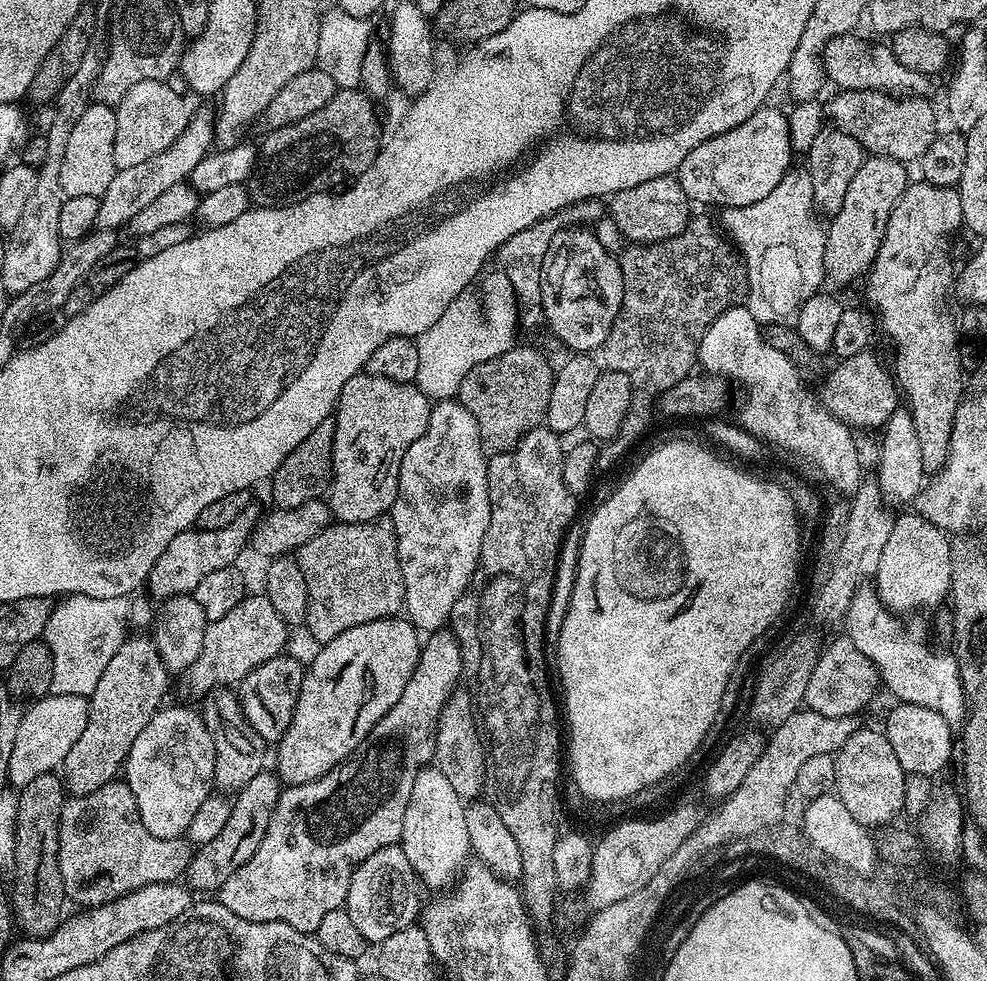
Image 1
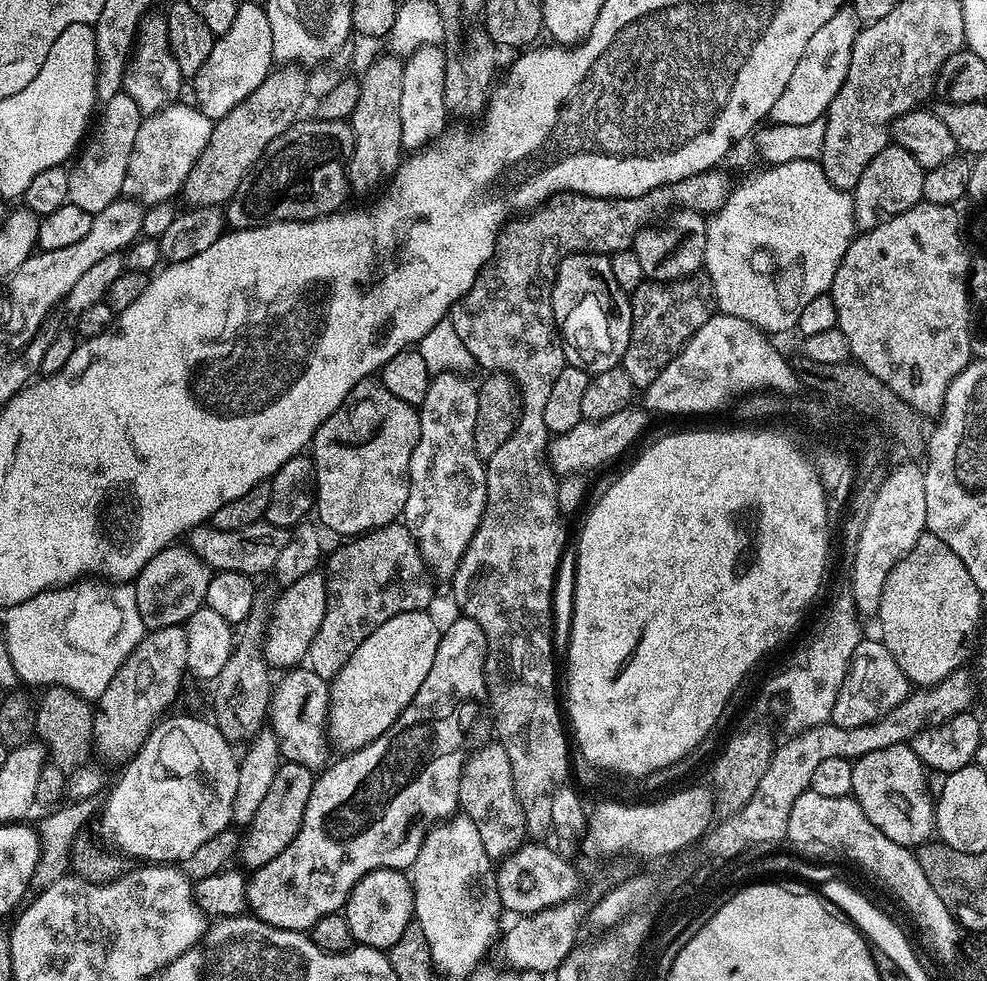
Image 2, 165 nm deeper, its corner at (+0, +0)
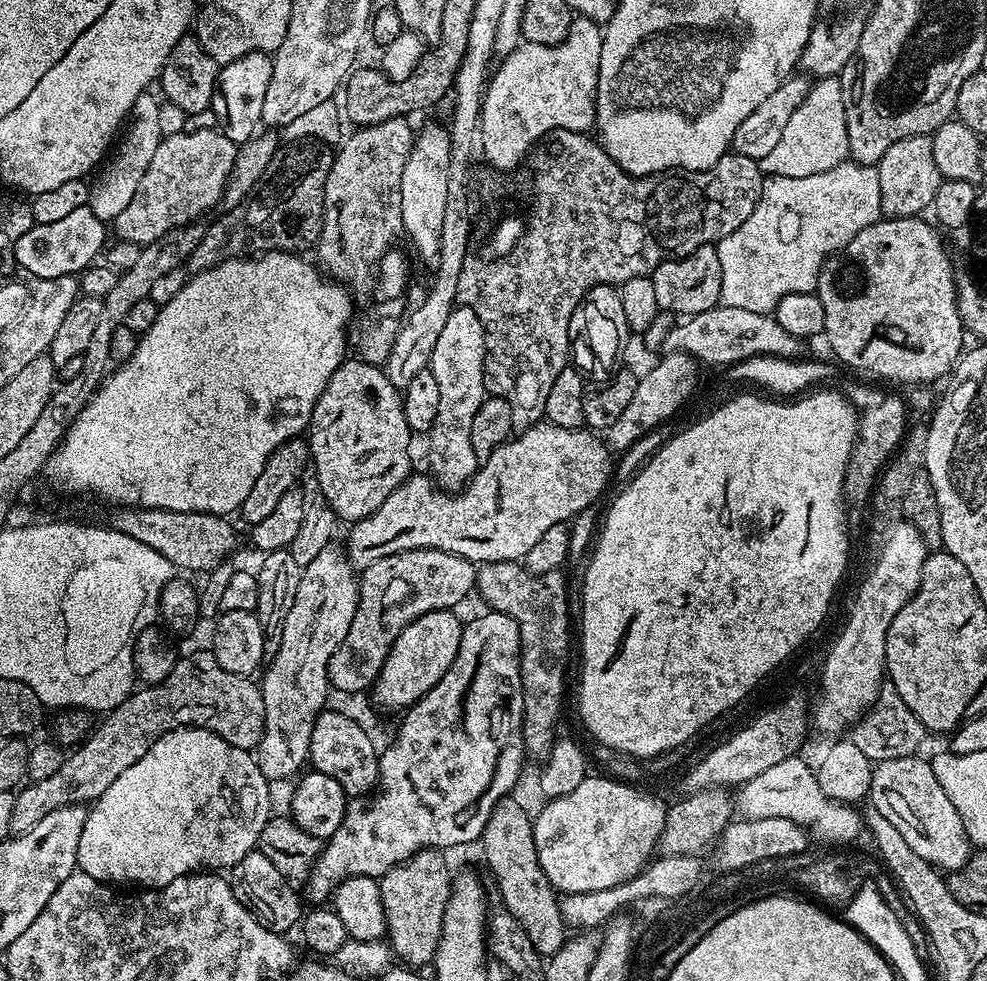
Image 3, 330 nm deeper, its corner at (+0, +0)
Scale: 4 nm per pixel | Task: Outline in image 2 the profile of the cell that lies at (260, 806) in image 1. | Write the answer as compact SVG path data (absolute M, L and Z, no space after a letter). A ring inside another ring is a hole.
M287 762L281 763L280 769L274 776L274 782L266 793L266 798L262 799L258 812L254 814L251 824L247 825L242 836L238 856L239 859L244 859L249 867L247 869L255 870L266 866L270 858L278 858L278 854L282 854L282 850L286 850L286 846L294 842L302 826L303 815L306 814L306 804L310 802L313 779L313 769Z

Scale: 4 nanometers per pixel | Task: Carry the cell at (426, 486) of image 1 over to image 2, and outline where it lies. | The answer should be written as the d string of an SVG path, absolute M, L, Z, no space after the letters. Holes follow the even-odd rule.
M438 372L433 375L426 398L418 405L420 437L408 467L408 497L402 523L416 539L420 553L437 577L451 578L468 543L474 538L484 508L488 505L488 473L474 446L474 422L478 422L478 388L467 380L467 375L457 372Z

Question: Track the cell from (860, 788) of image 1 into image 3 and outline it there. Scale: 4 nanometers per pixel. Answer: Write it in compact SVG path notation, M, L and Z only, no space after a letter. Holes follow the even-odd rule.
M913 754L879 761L872 770L870 804L898 830L898 834L902 834L902 838L906 838L910 850L914 850L918 858L926 858L926 862L941 870L955 870L968 861L970 841L962 826L962 818L958 818L958 810L954 810L954 802L950 802L950 798L946 798L946 790L936 784L931 763L927 759L919 760L918 756Z

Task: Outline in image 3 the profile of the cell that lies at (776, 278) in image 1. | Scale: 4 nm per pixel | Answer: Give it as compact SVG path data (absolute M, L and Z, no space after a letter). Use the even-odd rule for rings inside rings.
M845 162L822 173L800 178L769 175L762 186L762 198L758 198L750 218L746 218L734 234L715 245L718 262L722 262L722 304L769 315L775 313L782 298L816 292L822 280L820 271L828 256L843 253L858 233L881 219L881 206L882 186L878 186L878 174L871 164Z

